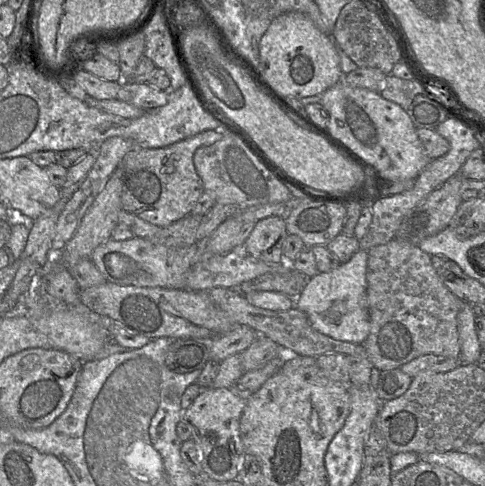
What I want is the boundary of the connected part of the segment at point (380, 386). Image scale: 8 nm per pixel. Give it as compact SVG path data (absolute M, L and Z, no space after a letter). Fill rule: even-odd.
M372 367L370 386L375 389L382 402L392 400L403 395L409 388L412 377L400 368L386 371L377 371Z

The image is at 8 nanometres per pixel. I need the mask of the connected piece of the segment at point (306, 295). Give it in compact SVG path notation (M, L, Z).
M359 249L346 263L329 272L319 272L308 279L303 291L295 299L295 308L307 315L315 330L335 340L363 344L370 331L367 261L367 251Z

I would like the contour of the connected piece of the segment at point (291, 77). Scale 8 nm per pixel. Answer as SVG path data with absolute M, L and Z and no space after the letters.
M287 12L272 19L259 42L259 66L255 69L282 98L298 101L322 95L343 77L333 35L323 34L312 20L301 12Z

